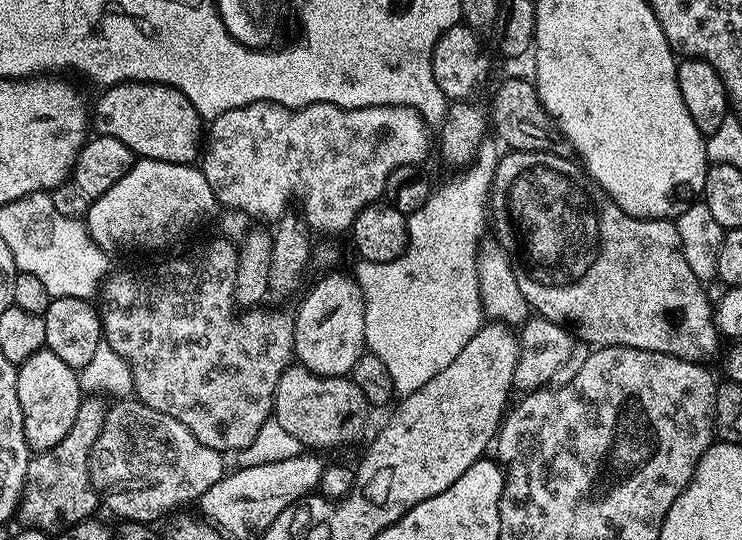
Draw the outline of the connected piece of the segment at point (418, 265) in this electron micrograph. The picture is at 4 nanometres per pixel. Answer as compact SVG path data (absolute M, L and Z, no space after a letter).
M491 142L481 144L478 153L480 169L473 176L452 176L445 184L437 183L432 189L430 198L426 198L426 202L417 212L408 216L408 245L404 248L401 256L381 264L357 263L354 279L360 285L360 289L364 291L364 343L367 351L377 355L389 368L390 378L393 379L395 391L401 397L406 397L414 390L426 386L426 382L430 382L430 378L434 378L434 374L446 370L446 366L450 366L450 362L454 362L454 358L458 358L458 354L462 351L462 346L466 346L466 342L470 342L470 338L474 338L474 334L480 328L480 325L485 323L484 306L480 301L480 262L478 257L482 251L480 235L483 234L484 228L486 232L486 205L490 200L490 189L492 187L492 179L496 173L497 159L498 151L496 152L496 148Z

